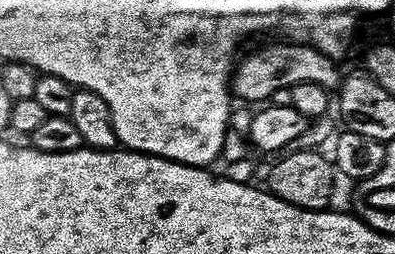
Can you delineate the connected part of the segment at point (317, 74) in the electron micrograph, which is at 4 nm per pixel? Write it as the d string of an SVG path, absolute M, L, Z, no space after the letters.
M270 41L267 47L258 47L251 55L243 54L235 62L230 76L230 89L235 100L262 105L270 100L272 93L312 81L327 89L339 86L340 74L333 58L318 47L293 41Z

